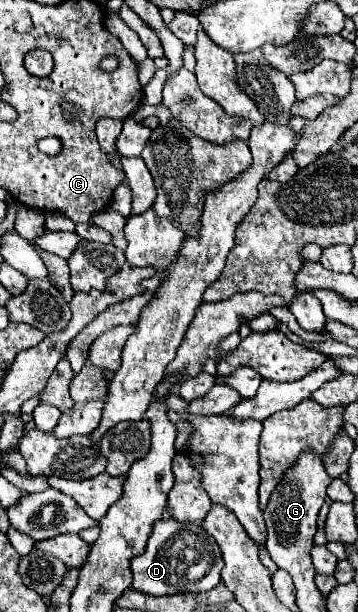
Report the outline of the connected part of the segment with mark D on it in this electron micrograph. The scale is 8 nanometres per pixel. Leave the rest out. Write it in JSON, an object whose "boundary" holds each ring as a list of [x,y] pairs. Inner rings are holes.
{"boundary":[[[155,521],[153,531],[147,539],[147,547],[141,555],[131,559],[131,571],[133,571],[133,589],[147,593],[147,595],[177,595],[177,593],[201,593],[213,589],[221,581],[221,569],[223,559],[221,551],[215,543],[215,539],[197,523],[197,525],[181,525],[177,521]],[[203,553],[203,577],[197,581],[187,579],[189,567],[197,565],[201,561]]]}

